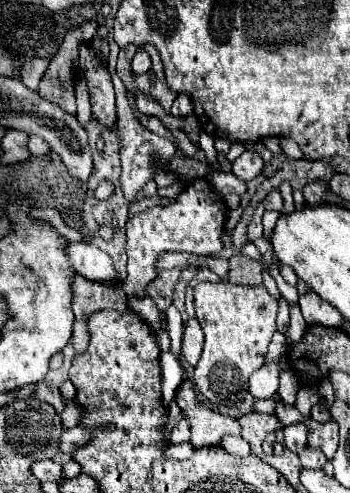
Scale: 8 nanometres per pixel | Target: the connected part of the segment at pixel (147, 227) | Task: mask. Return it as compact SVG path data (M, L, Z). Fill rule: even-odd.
M199 178L185 186L173 204L169 206L155 206L149 208L137 216L129 216L127 220L127 280L123 284L127 296L143 296L147 282L151 282L155 272L155 262L161 252L191 252L191 254L203 254L213 256L219 254L221 244L221 232L225 222L225 204L223 200L211 190L211 186ZM157 240L157 242L155 242Z

